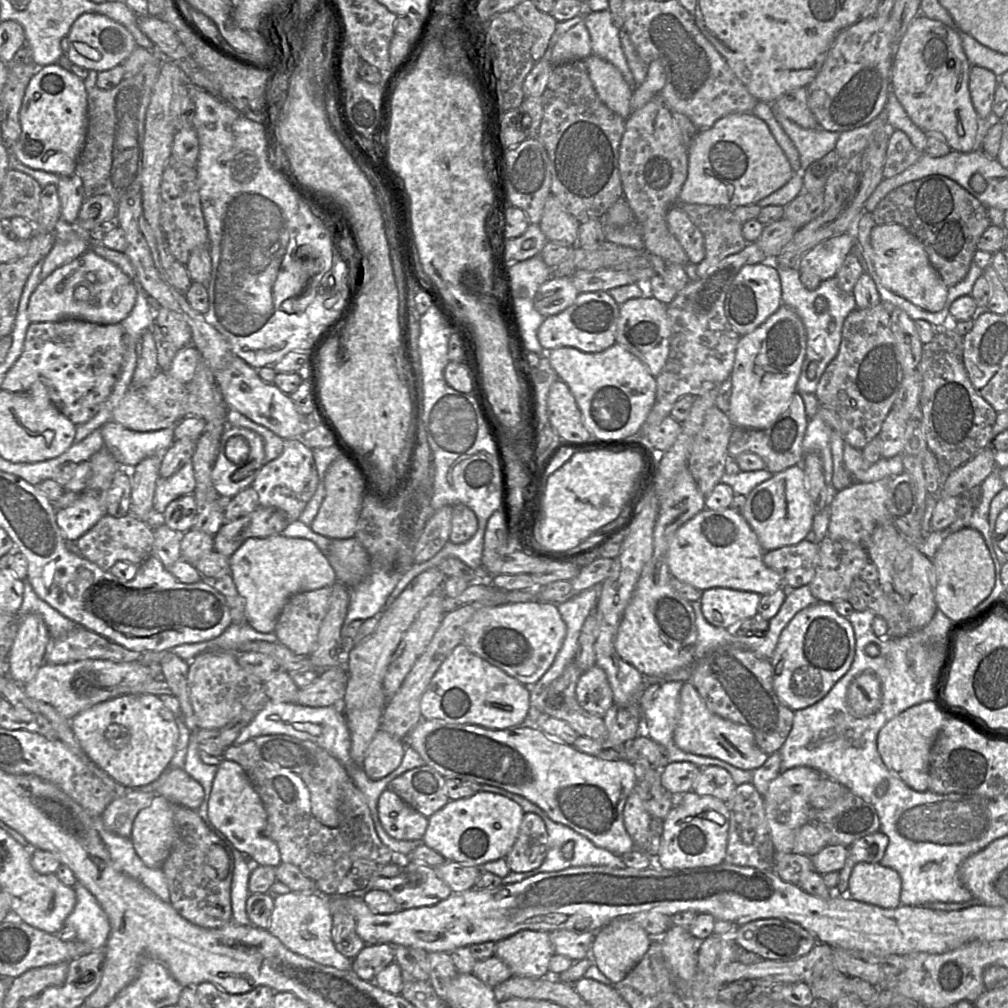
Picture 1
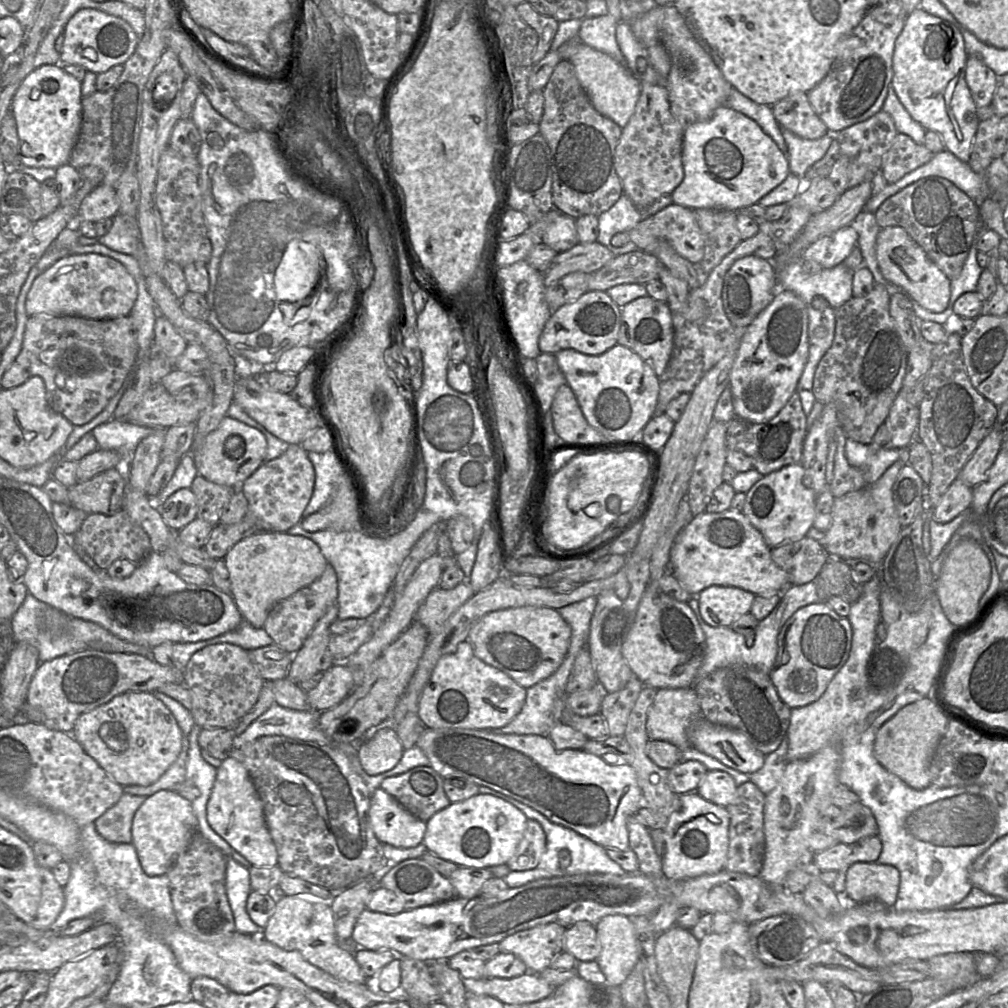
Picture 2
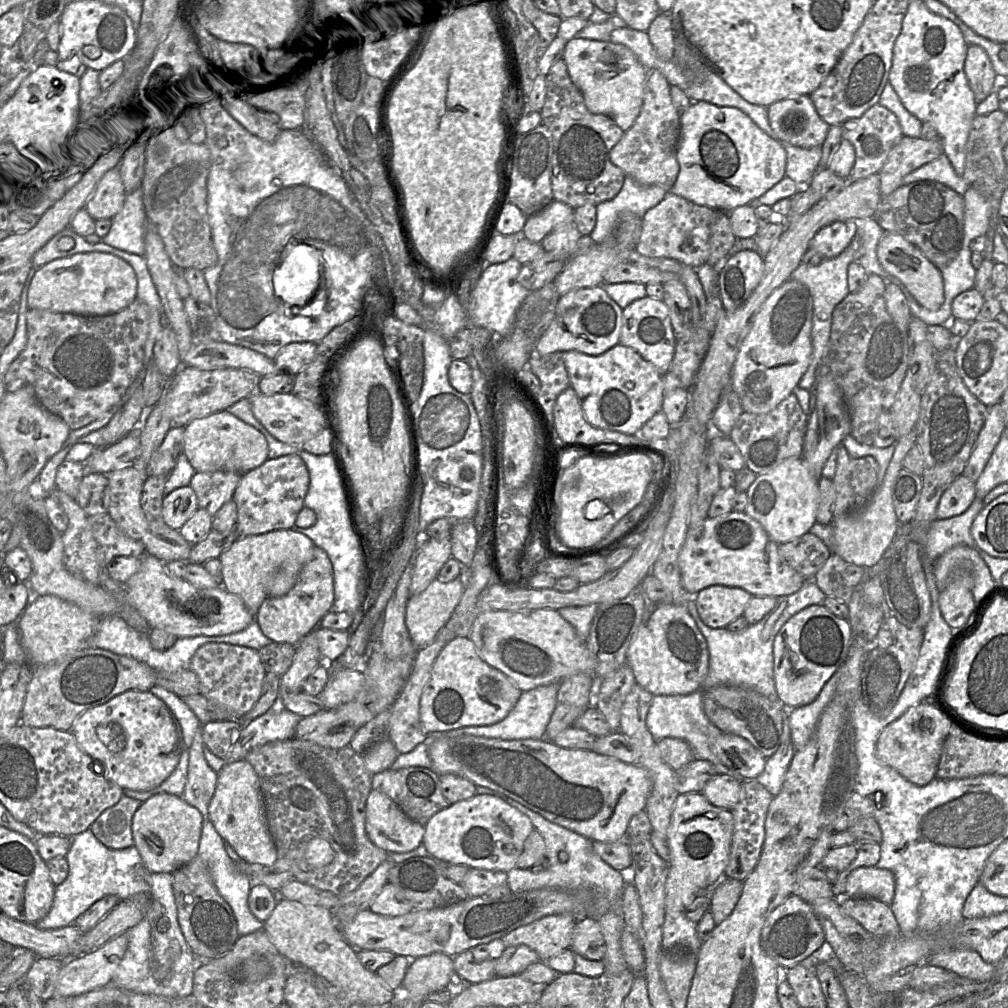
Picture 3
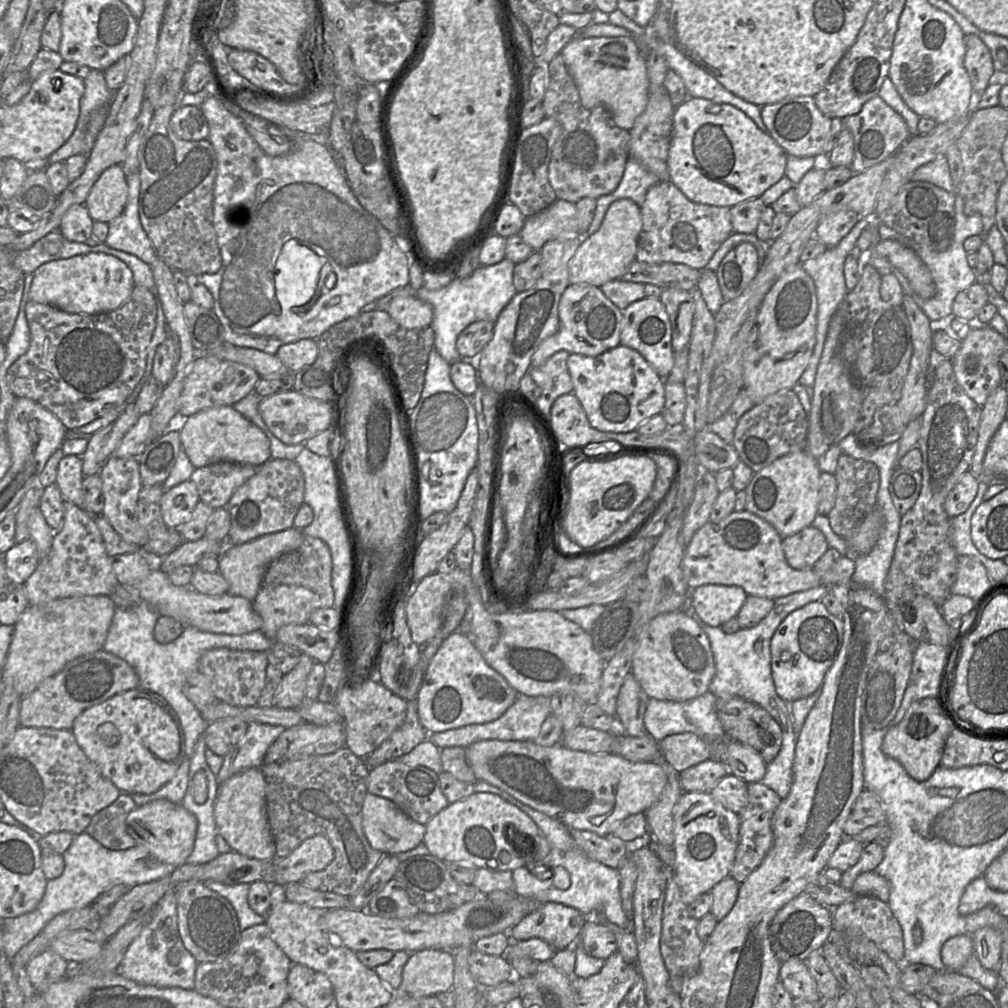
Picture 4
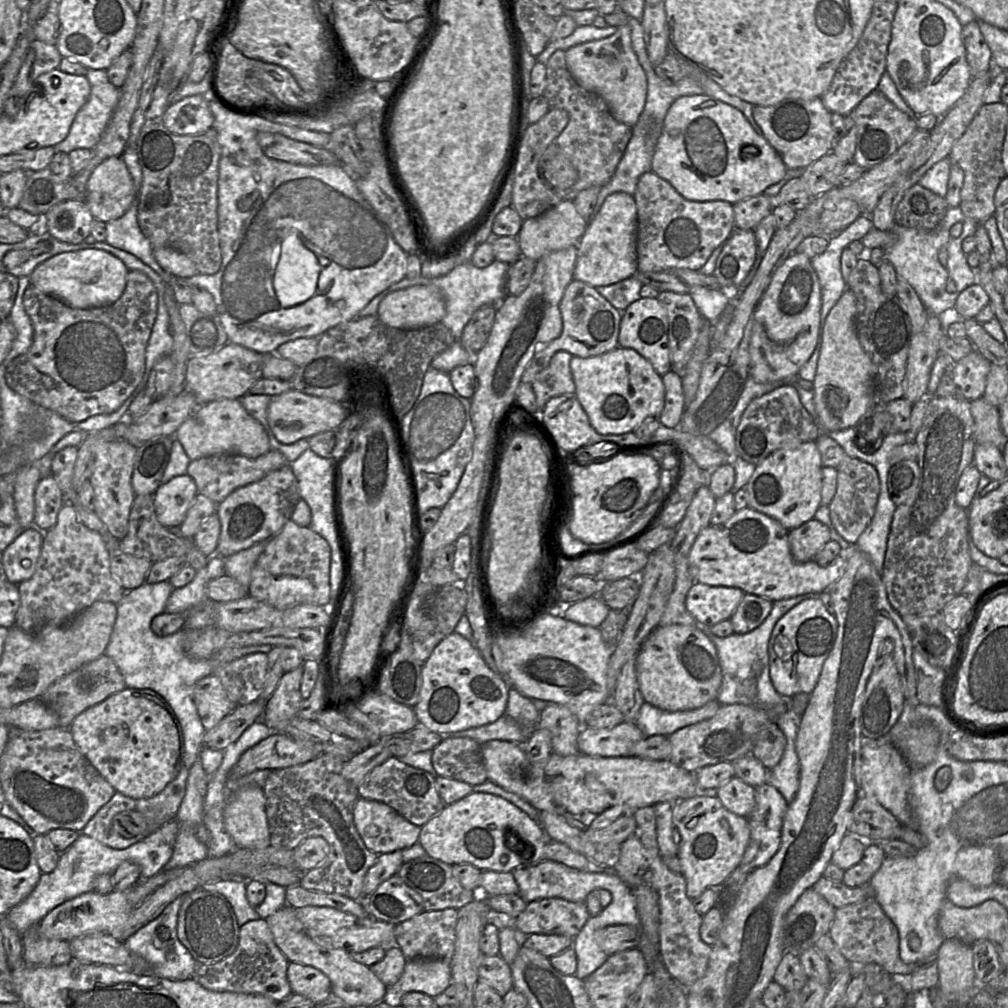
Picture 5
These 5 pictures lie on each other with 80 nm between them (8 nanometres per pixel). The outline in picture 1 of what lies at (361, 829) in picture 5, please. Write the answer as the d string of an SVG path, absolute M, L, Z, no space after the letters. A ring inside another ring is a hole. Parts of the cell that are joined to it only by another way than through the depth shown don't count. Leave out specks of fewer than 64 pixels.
M390 790L381 793L378 816L384 830L397 840L422 840L428 817L424 816Z

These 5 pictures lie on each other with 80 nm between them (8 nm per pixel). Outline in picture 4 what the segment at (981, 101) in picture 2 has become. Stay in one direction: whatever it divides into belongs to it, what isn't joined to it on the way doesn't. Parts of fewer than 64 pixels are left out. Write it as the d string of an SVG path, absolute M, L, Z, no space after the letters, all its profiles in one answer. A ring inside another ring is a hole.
M965 35L965 48L964 67L977 96L995 81L998 74L994 70L988 47L977 35Z

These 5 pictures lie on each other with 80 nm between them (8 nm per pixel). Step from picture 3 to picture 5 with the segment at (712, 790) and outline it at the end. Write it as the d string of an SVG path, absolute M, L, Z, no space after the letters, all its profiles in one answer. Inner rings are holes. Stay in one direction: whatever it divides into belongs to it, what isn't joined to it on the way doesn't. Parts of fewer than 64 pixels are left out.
M732 777L716 789L716 797L733 814L747 818L755 808L755 788Z

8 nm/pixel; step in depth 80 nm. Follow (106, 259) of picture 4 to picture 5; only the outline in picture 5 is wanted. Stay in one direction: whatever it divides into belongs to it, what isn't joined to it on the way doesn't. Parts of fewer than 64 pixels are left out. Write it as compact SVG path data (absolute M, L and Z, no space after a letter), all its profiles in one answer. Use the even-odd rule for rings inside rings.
M99 249L63 252L39 264L30 283L44 294L78 309L98 308L115 303L123 294L129 269L111 253Z

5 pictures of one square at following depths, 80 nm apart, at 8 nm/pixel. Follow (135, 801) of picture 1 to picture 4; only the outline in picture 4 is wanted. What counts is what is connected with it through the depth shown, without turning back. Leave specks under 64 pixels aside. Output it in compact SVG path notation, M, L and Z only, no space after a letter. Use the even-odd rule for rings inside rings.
M121 793L119 797L108 807L98 812L91 820L90 824L85 830L85 833L89 834L92 838L98 841L104 847L121 851L133 848L137 846L137 842L127 833L126 830L126 817L138 806L133 801L130 795Z

